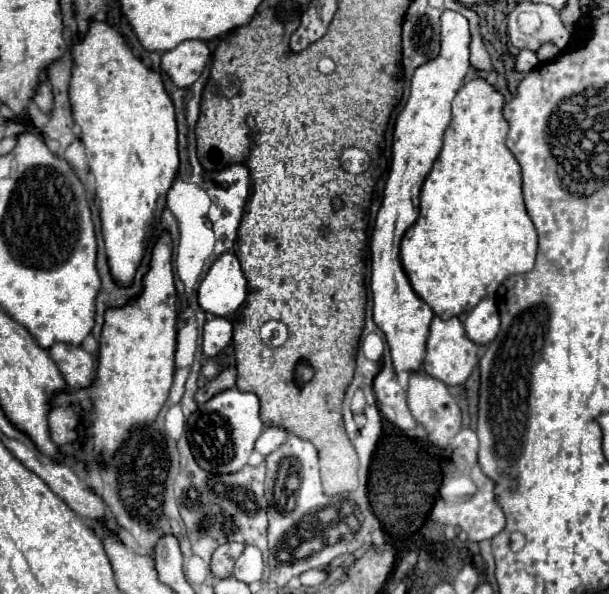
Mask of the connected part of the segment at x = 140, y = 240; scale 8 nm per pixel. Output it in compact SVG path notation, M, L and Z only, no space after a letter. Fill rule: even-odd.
M92 19L88 33L80 37L72 47L72 79L70 79L70 105L74 123L80 127L80 139L86 147L86 157L90 171L96 179L96 195L100 199L100 217L102 217L102 235L106 243L106 255L110 273L120 285L130 285L136 273L136 267L142 259L148 223L160 211L160 203L166 199L166 193L178 173L178 133L174 105L164 89L162 75L146 67L128 47L118 29L108 21Z

